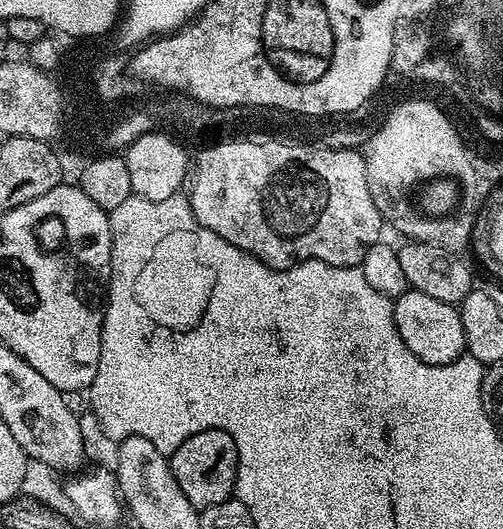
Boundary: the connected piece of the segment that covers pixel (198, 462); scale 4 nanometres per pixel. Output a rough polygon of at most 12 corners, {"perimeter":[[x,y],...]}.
{"perimeter":[[206,429],[170,456],[178,486],[203,509],[233,498],[238,449]]}

